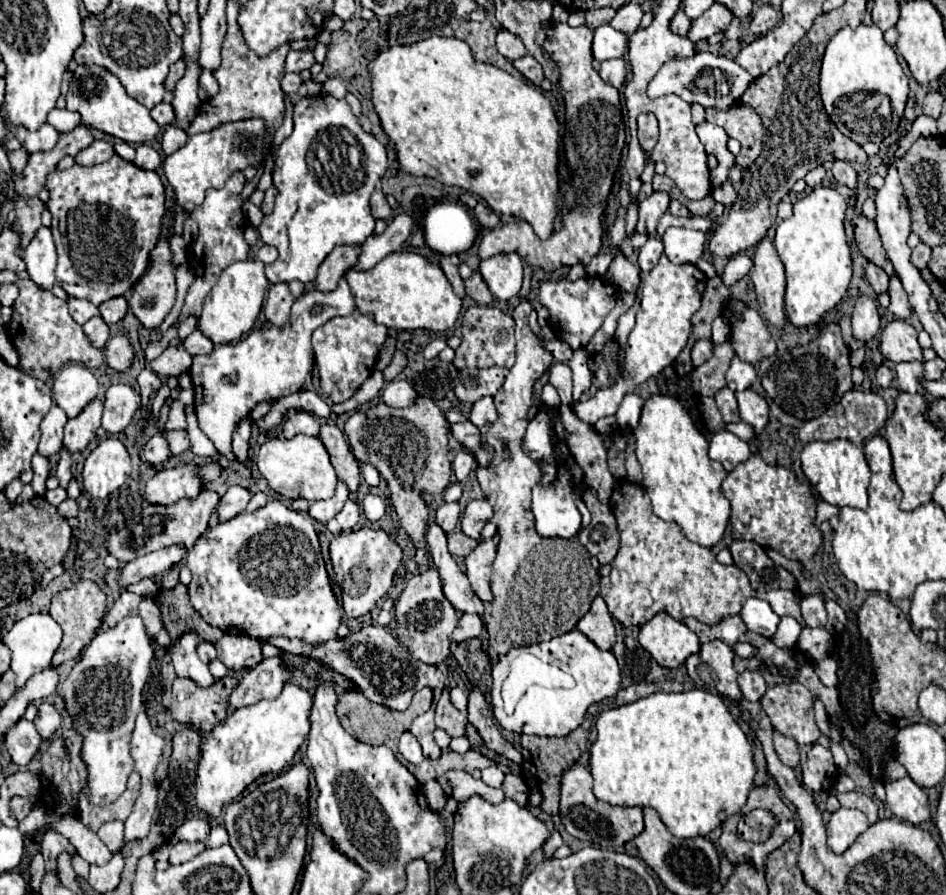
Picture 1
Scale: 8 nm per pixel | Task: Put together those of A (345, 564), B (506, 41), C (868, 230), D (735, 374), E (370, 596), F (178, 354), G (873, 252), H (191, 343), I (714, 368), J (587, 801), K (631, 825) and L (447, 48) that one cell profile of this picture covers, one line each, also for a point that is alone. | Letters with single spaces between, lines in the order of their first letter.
A E
B
C G
D
F
H
I
J K
L

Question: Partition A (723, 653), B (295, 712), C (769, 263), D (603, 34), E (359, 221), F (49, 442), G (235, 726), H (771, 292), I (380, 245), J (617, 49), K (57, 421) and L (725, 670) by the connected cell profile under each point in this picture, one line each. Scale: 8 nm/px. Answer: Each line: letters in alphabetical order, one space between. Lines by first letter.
A L
B G
C H
D J
E
F K
I

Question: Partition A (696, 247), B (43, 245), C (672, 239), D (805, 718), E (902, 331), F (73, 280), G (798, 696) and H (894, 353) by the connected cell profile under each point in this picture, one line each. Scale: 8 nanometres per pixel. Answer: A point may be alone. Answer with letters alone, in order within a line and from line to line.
A C
B
D G
E H
F

